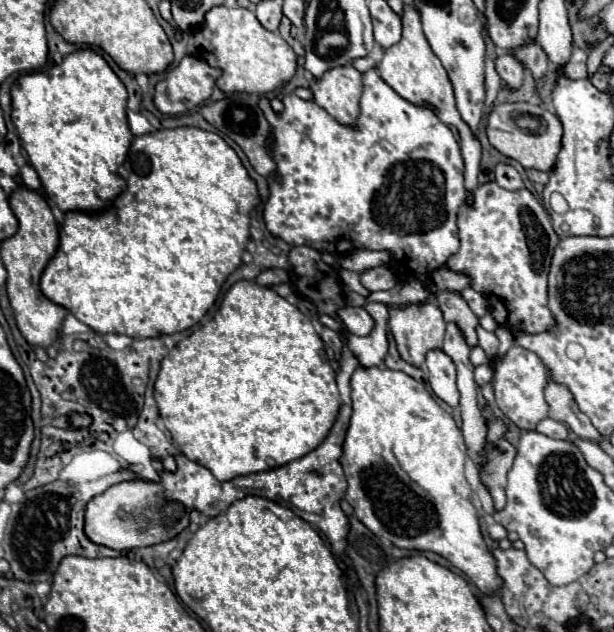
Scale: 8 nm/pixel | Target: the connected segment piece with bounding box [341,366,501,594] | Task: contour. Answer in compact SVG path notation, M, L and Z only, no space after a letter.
M359 366L351 376L351 400L353 414L345 434L341 466L349 484L345 500L353 506L355 516L375 536L387 538L399 548L441 554L455 568L465 572L483 594L495 594L501 586L501 578L495 572L495 558L487 550L479 530L477 510L471 502L471 488L463 474L467 446L451 414L431 398L423 384L405 372L395 372L385 366Z

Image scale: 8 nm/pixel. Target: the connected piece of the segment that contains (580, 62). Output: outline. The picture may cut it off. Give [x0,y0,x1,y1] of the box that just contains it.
[563,48,587,80]

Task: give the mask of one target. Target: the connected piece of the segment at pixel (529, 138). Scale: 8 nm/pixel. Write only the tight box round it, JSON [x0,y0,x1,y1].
[487,102,563,172]

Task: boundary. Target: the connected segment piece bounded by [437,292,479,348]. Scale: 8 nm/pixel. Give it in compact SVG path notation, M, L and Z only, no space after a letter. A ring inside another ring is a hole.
M439 292L437 294L437 304L443 310L445 322L455 322L465 336L465 342L469 348L475 348L477 342L477 326L479 320L467 306L467 302L457 294L457 292Z

